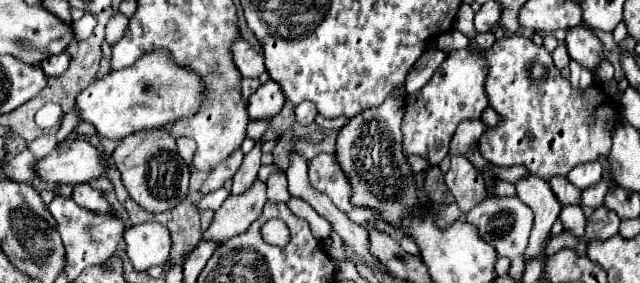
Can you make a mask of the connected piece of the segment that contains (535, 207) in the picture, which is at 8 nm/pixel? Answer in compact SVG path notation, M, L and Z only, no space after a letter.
M529 175L525 183L517 183L515 187L517 187L517 197L521 197L521 201L527 207L531 207L535 215L535 225L529 237L529 245L523 253L523 261L531 263L543 255L543 247L551 237L551 229L555 221L559 219L561 205L555 199L549 183L545 183L543 179L537 179L535 175Z

